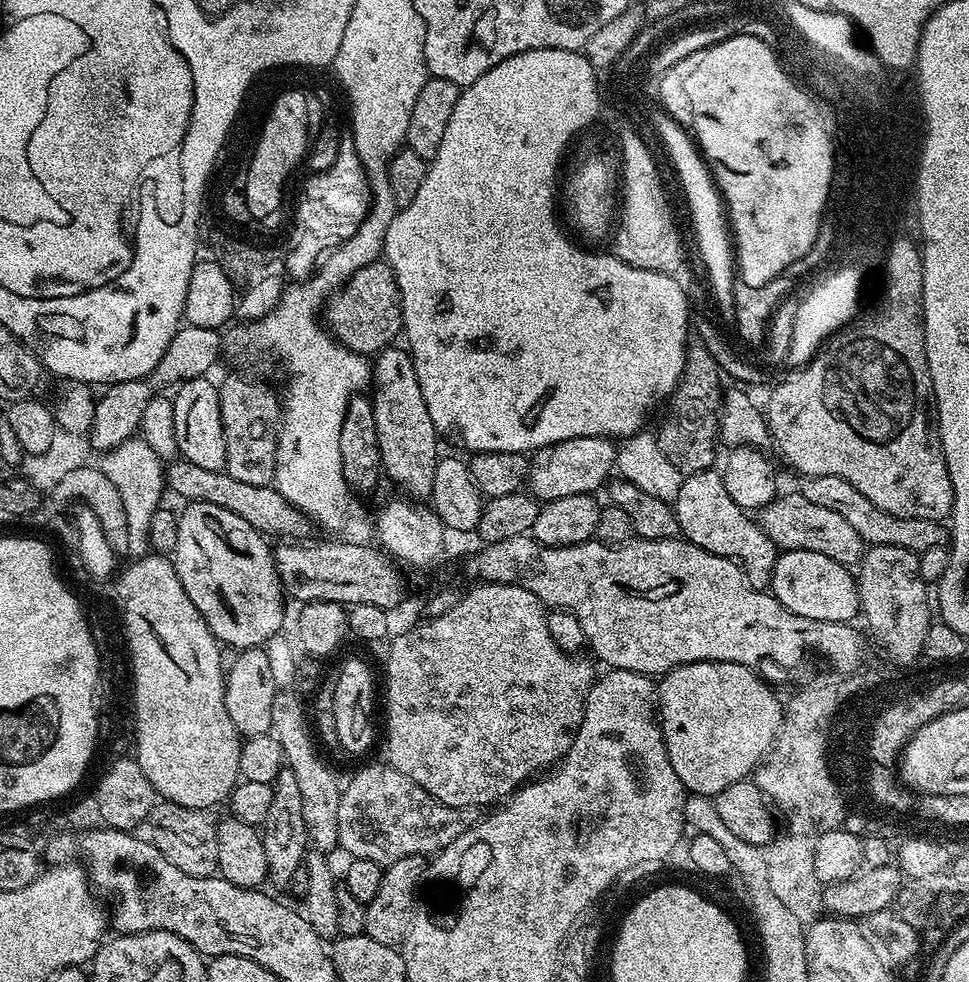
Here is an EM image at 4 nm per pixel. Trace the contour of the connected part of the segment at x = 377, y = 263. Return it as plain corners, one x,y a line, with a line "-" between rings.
381,258
375,260
374,262
370,262
366,266
362,266
362,270
358,270
352,275
351,280
345,283
344,287
340,289
339,292
335,293
331,297
330,303
326,308
326,316
328,312
328,320
326,319
327,327
330,329
333,336
336,337
340,343
345,344
349,350
352,352
359,352
362,356
371,357
373,354
381,352
383,348
389,347
393,343
392,340
395,336
399,337
401,333
404,331
404,315
402,314
402,306
400,305
400,291
398,290
398,282
396,281
396,275
394,274
394,270
388,265
388,261

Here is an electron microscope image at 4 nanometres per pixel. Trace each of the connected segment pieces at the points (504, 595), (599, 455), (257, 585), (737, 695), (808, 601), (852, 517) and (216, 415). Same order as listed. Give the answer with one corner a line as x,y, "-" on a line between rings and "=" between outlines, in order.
480,582
475,586
477,588
472,588
469,592
465,591
459,602
447,610
446,614
426,619
406,634
391,637
392,645
388,648
388,665
384,668
384,684
388,687
388,756
386,760
393,768
406,774
406,778
422,786
426,794
438,798
438,802
446,806
483,809
484,804
495,805
511,796
525,781
535,777
539,773
536,772
539,768
552,763
555,765
564,759
570,746
576,740
576,731
580,729
580,723
584,717
584,703
588,697
588,691
597,679
598,672
592,669
591,659
588,659
589,661
576,660
580,658
563,652
558,642
550,638
546,605
537,596
530,594
530,590
517,584
=
603,436
570,438
545,448
537,448
530,456
527,491
541,502
566,498
570,494
595,493
595,488
603,489
606,481
613,475
616,449
617,445
=
191,502
185,512
179,513
178,546
174,553
176,573
190,594
190,602
198,606
198,614
210,626
221,645
243,650
267,645
268,639
277,635
284,624
284,600
286,593
276,569
276,558
263,532
254,530
250,522
222,510
222,506
210,506
210,502
=
694,662
671,668
658,684
658,732
664,740
662,746
668,751
670,766
691,795
716,797
726,786
747,780
753,775
756,765
771,750
768,740
778,731
784,716
782,700
772,693
764,680
756,677
751,668
734,662
=
814,550
781,551
776,557
770,591
786,610
802,614
802,618
846,624
861,615
858,580
848,572
845,565
826,558
826,554
814,554
=
834,474
806,476
799,482
801,484
798,485
798,491
801,496
805,496
808,501
815,502
825,510
834,510
834,514
838,514
845,522
850,522
850,526
858,530
865,545
902,546
902,550
919,554
935,548
943,549
949,543
949,529
941,521
926,518
898,518
894,514
886,514
886,510
878,510
878,506
874,506
874,502
870,502
866,494
854,490
850,482
=
199,376
185,380
175,389
172,396
174,434
178,434
178,450
183,459
194,462
194,466
203,466
205,470
222,472
226,466
226,438
222,426
220,390
210,381
208,376

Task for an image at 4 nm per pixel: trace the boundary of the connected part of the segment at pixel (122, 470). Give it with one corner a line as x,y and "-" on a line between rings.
135,436
118,447
103,453
98,460
98,467
118,489
122,497
122,506
126,509
129,541
125,555
132,560
140,560
151,553
149,546
150,523
158,508
161,507
162,494
166,492
166,472
163,463
154,454
154,450
140,437

